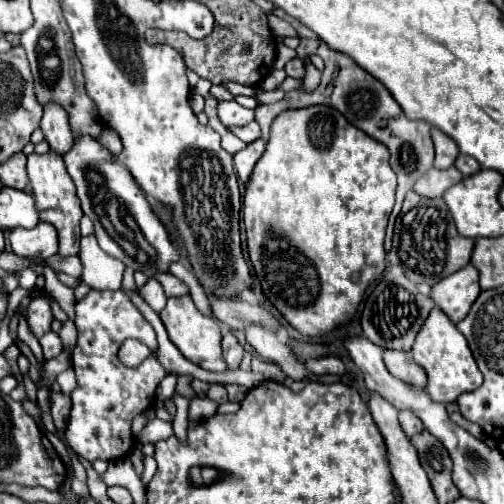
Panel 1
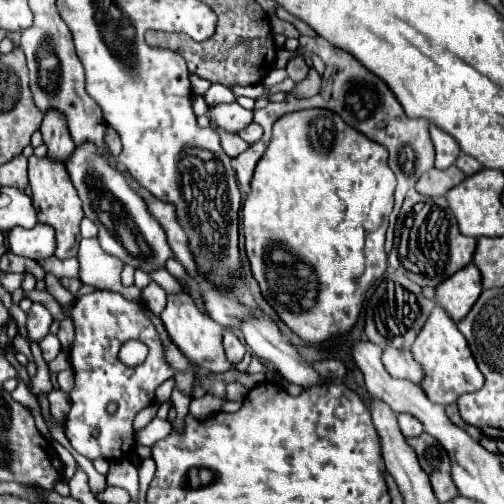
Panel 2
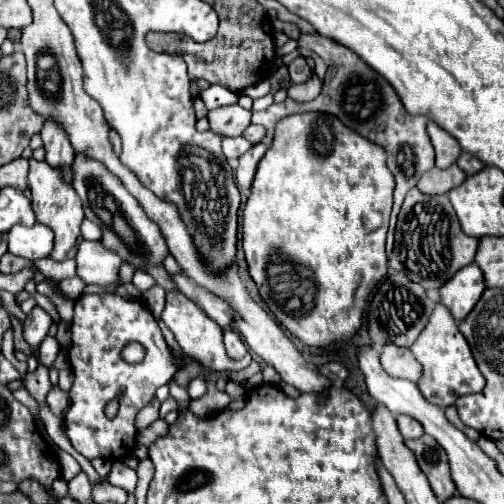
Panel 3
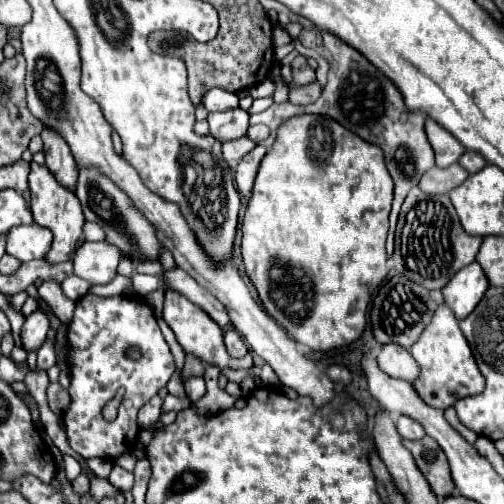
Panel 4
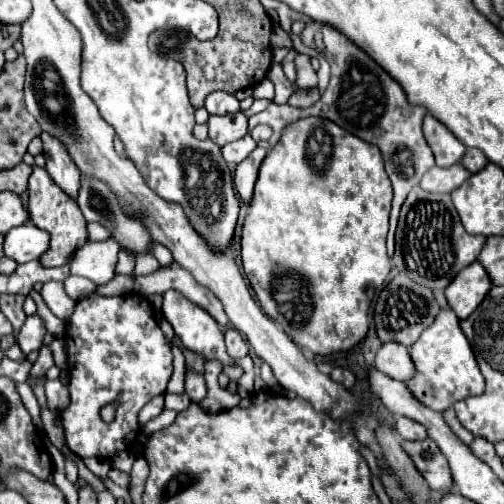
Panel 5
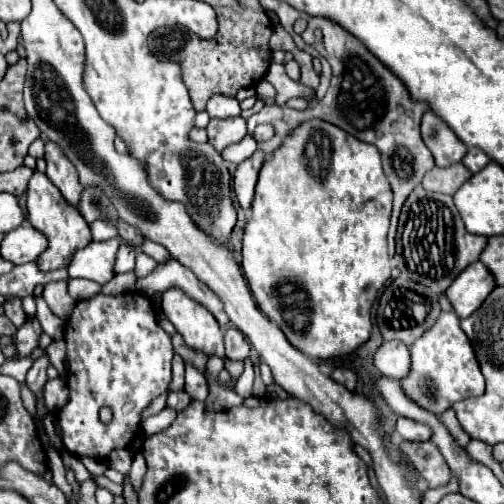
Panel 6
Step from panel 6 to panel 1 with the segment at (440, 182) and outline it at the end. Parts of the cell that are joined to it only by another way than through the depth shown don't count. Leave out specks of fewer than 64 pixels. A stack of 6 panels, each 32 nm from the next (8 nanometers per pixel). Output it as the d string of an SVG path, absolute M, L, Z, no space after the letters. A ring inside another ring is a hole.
M450 166L446 170L428 170L416 184L414 184L414 192L418 196L428 196L428 198L442 198L442 194L456 182L462 180L462 174Z

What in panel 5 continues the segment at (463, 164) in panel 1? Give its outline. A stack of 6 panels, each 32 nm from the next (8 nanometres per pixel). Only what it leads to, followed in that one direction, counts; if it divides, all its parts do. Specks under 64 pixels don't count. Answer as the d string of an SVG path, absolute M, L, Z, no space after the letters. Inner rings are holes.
M470 148L470 150L466 150L466 154L462 156L460 164L464 164L464 168L474 174L474 172L480 172L480 170L488 164L488 160L486 160L486 156L484 156L480 150Z

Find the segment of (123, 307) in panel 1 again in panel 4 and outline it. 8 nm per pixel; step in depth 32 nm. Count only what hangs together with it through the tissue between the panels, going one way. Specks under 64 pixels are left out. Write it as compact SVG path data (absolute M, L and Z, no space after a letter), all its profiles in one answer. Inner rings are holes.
M86 294L76 302L76 310L72 316L72 322L68 324L68 356L66 356L68 368L70 368L70 406L64 412L64 430L68 436L70 446L88 458L108 458L114 460L118 456L122 456L124 452L128 452L132 448L132 444L136 442L136 436L140 432L138 424L136 424L136 414L138 410L152 398L156 396L156 392L168 384L168 380L172 378L172 374L176 372L174 366L174 358L172 352L158 328L158 322L154 318L152 308L146 302L140 300L130 300L130 298L122 298L122 296L96 296L96 294ZM130 346L138 346L142 352L142 358L138 362L132 362L126 358L126 348ZM116 394L122 394L122 402L118 408L118 418L108 422L102 416L102 408L108 400L112 400Z

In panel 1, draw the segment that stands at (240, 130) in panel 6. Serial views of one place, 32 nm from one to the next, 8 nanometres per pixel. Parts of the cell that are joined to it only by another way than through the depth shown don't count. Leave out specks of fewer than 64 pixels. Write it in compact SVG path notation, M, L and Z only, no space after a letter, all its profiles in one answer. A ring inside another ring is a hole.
M234 100L220 102L218 104L218 118L222 120L224 126L234 126L234 124L242 126L242 124L248 124L254 120L254 110L248 110Z

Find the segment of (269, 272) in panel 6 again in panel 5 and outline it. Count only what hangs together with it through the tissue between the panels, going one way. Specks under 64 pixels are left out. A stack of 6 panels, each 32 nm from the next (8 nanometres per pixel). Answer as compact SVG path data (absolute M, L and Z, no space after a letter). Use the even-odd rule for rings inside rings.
M308 116L300 118L292 124L288 124L282 130L282 136L278 144L266 154L260 174L254 186L254 196L248 204L246 222L242 226L242 266L244 272L256 292L256 298L262 306L262 310L284 328L284 332L300 346L306 346L312 354L330 354L348 350L354 344L358 344L366 332L368 332L368 308L376 294L376 290L384 284L384 280L390 274L388 254L386 254L386 234L388 234L388 214L392 204L392 182L388 180L388 174L384 172L384 160L380 156L380 148L360 140L358 136L352 136L348 130L340 128L338 124L332 124L330 120Z

